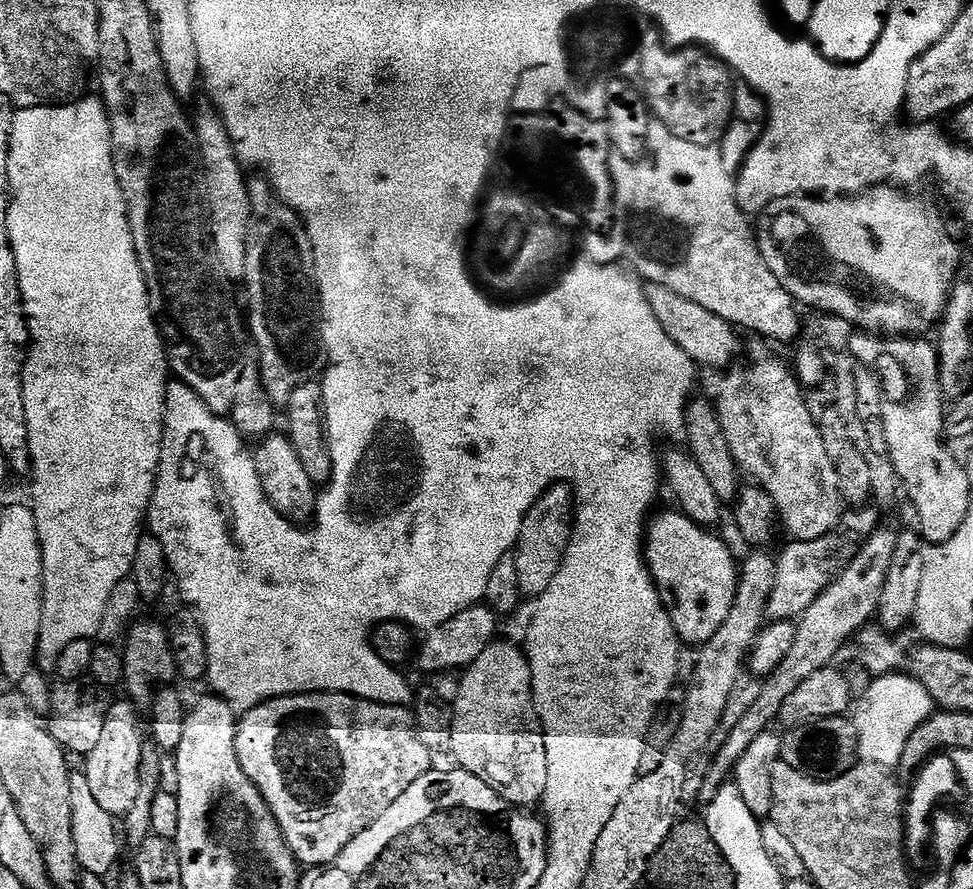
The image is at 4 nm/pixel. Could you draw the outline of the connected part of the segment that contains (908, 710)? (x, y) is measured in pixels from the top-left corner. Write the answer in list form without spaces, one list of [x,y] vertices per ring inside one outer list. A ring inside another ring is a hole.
[[[907,674],[877,676],[871,682],[873,684],[861,696],[859,693],[854,704],[859,755],[867,763],[880,764],[892,770],[899,765],[910,734],[914,734],[914,730],[932,716],[934,701],[926,686]]]

